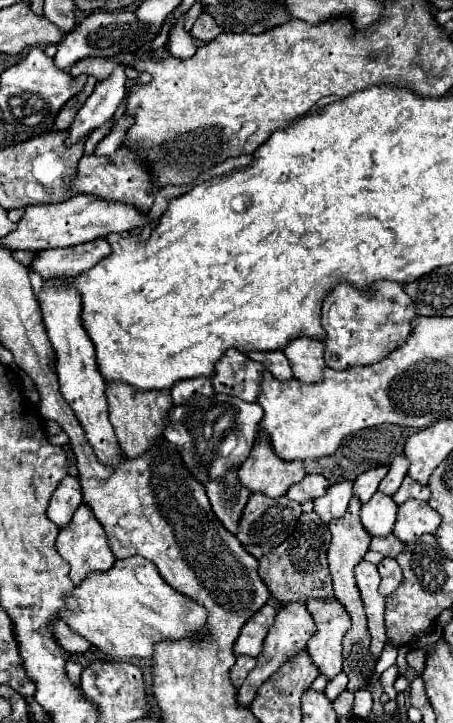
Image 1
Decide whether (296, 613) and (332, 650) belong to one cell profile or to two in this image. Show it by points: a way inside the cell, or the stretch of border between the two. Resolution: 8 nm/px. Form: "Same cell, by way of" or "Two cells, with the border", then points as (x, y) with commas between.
Two cells, with the border (306, 604), (306, 609), (312, 616), (315, 625), (315, 633), (307, 644), (307, 650)

